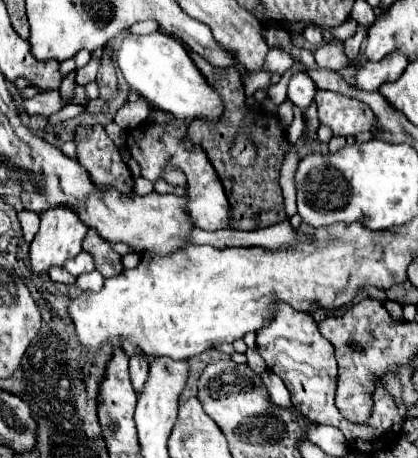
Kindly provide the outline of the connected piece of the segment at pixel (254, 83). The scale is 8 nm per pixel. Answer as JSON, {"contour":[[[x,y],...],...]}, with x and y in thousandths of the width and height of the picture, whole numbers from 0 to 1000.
{"contour":[[[620,155],[620,164],[605,164],[605,159],[577,164],[589,210],[596,212],[605,207],[615,197],[624,194],[624,190],[639,190],[639,186],[644,186],[644,168],[648,168],[644,155]]]}

